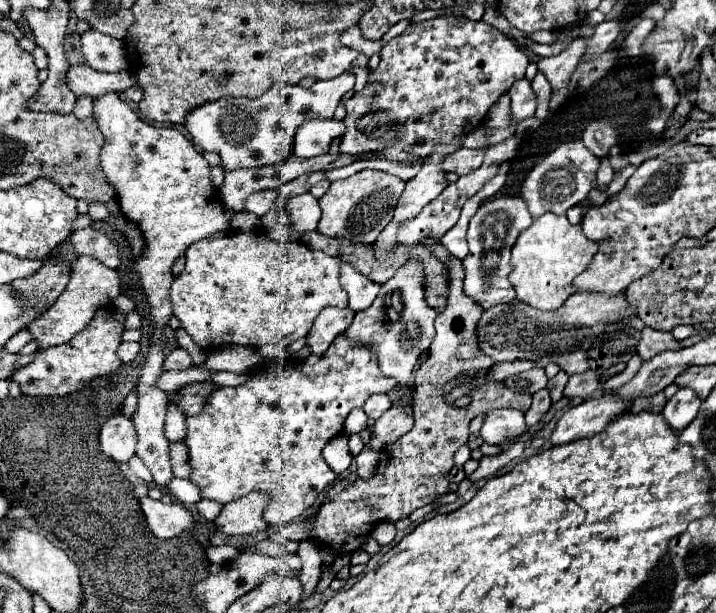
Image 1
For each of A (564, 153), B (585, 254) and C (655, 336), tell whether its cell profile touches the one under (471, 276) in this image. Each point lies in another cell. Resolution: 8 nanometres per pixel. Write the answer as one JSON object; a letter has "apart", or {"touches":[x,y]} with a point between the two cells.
{"A":{"touches":[526,204]},"B":{"touches":[511,262]},"C":"apart"}

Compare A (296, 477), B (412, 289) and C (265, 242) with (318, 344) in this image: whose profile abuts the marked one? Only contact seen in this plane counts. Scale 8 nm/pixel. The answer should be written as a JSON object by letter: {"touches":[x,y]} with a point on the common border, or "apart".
{"A":{"touches":[331,342]},"B":{"touches":[351,323]},"C":{"touches":[319,313]}}

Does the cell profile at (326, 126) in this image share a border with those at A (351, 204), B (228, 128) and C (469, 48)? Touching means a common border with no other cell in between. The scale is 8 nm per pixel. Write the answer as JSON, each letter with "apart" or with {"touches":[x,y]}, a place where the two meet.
{"A":"apart","B":{"touches":[302,124]},"C":{"touches":[344,128]}}

